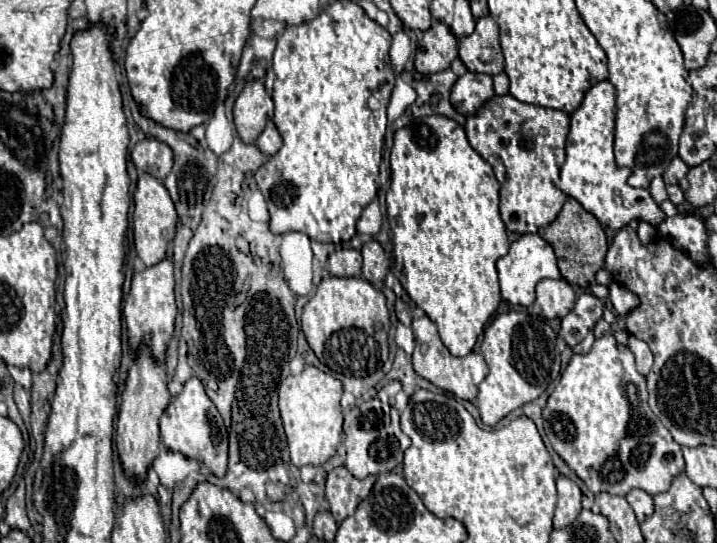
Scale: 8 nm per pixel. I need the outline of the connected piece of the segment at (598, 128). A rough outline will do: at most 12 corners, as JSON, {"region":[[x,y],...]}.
{"region":[[615,87],[571,115],[557,187],[603,227],[667,219],[613,155]]}

